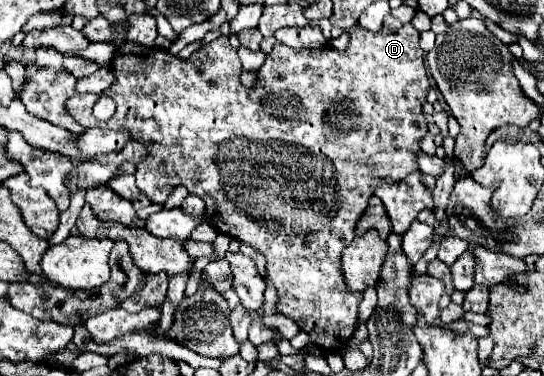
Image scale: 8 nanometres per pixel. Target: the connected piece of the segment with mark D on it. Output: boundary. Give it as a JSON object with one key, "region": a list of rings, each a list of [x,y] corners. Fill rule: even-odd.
{"region":[[[389,16],[389,18],[385,18],[385,24],[377,34],[373,34],[361,26],[353,26],[351,44],[345,52],[337,52],[335,48],[295,50],[295,48],[289,48],[281,42],[275,42],[271,53],[266,56],[265,63],[258,71],[259,82],[249,90],[239,82],[239,58],[237,58],[237,52],[231,48],[227,36],[219,36],[215,42],[203,44],[187,60],[181,60],[179,56],[175,56],[167,50],[157,50],[157,48],[147,48],[147,46],[135,44],[135,42],[127,42],[127,46],[117,46],[115,56],[111,60],[111,70],[115,74],[115,82],[105,90],[105,94],[117,102],[117,112],[109,122],[99,122],[91,114],[91,108],[97,100],[95,94],[75,94],[73,98],[69,98],[65,102],[65,110],[85,128],[91,128],[91,126],[109,128],[109,130],[123,128],[131,134],[133,140],[139,140],[141,144],[145,144],[147,156],[143,162],[137,164],[137,188],[145,196],[149,196],[153,202],[163,204],[167,200],[167,196],[173,192],[175,182],[185,184],[191,194],[199,196],[205,202],[205,206],[207,206],[205,218],[211,226],[215,226],[221,234],[233,236],[233,238],[253,246],[261,254],[265,254],[269,280],[275,284],[277,294],[279,294],[279,306],[277,306],[279,312],[283,316],[295,320],[299,324],[299,328],[303,332],[307,332],[311,336],[311,342],[317,344],[319,348],[343,352],[349,346],[349,340],[353,338],[353,332],[357,328],[357,306],[359,306],[363,294],[347,290],[345,280],[341,278],[341,268],[339,268],[341,250],[345,246],[349,246],[349,242],[353,240],[355,222],[357,222],[357,218],[361,218],[361,210],[365,210],[365,204],[373,196],[379,182],[381,180],[401,182],[403,178],[407,178],[411,172],[417,170],[419,138],[423,138],[427,134],[427,122],[421,112],[421,104],[427,100],[427,90],[431,84],[427,78],[427,68],[425,68],[425,52],[419,48],[419,32],[413,28],[413,24],[403,24],[401,20]],[[233,138],[249,138],[249,140],[241,140],[241,150],[237,150],[237,142],[233,142]],[[253,142],[259,142],[259,144],[277,142],[277,144],[291,144],[291,146],[253,146]],[[293,146],[301,146],[305,150],[305,154],[297,154],[297,150],[293,150]]]}

